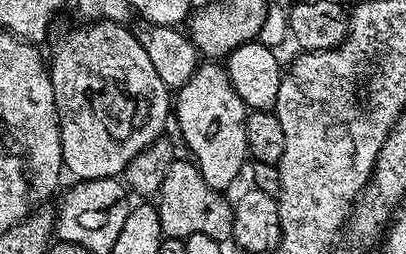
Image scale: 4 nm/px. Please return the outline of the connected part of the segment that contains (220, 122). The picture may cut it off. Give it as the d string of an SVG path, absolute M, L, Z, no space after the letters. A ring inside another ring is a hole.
M203 62L195 69L195 72L181 86L173 96L173 120L179 123L179 132L183 135L183 140L187 143L187 148L192 152L194 163L198 164L201 170L201 178L213 186L213 190L226 193L227 187L238 178L244 175L245 165L249 160L247 151L247 139L245 138L245 122L247 121L248 106L245 101L233 90L233 82L229 78L226 67L215 62Z

